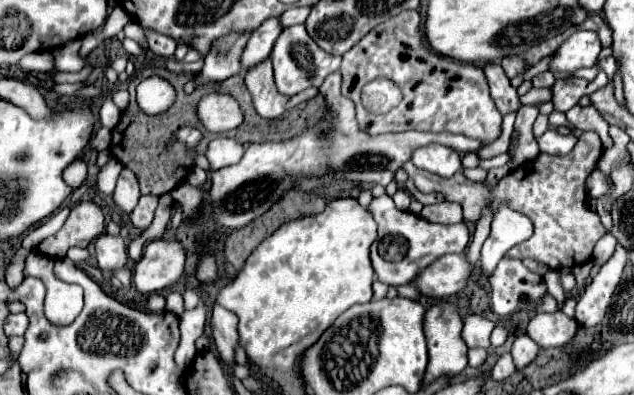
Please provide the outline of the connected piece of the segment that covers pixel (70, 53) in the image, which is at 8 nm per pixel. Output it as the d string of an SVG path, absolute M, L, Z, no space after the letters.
M77 38L75 42L65 42L63 46L51 50L55 70L79 72L83 66L87 66L87 58L79 56L79 48L81 48L81 40Z

